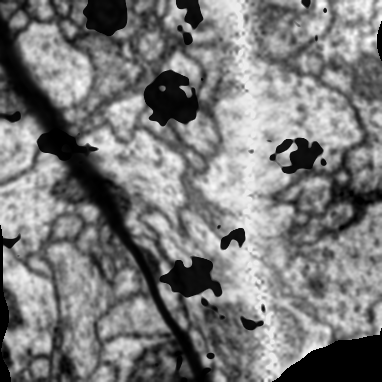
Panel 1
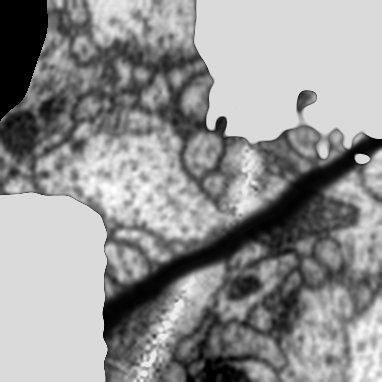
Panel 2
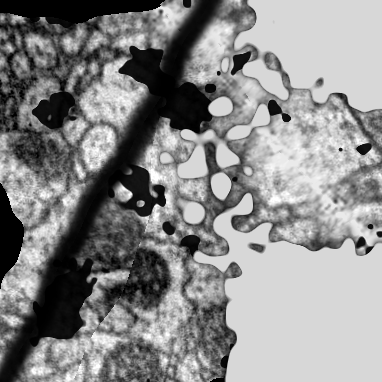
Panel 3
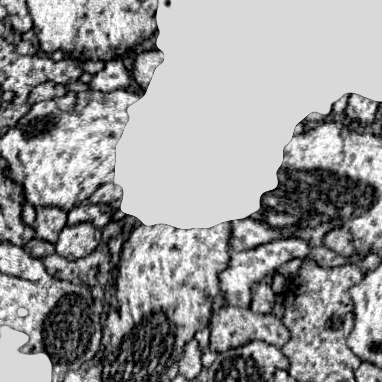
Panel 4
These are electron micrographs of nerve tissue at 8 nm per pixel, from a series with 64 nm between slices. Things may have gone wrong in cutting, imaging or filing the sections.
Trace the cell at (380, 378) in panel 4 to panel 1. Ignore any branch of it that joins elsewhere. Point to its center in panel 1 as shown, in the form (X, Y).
(40, 368)

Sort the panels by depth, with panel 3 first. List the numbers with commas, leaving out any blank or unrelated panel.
3, 1, 2, 4

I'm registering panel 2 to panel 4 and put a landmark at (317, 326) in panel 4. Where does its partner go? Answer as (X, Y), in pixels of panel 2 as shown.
(313, 357)

